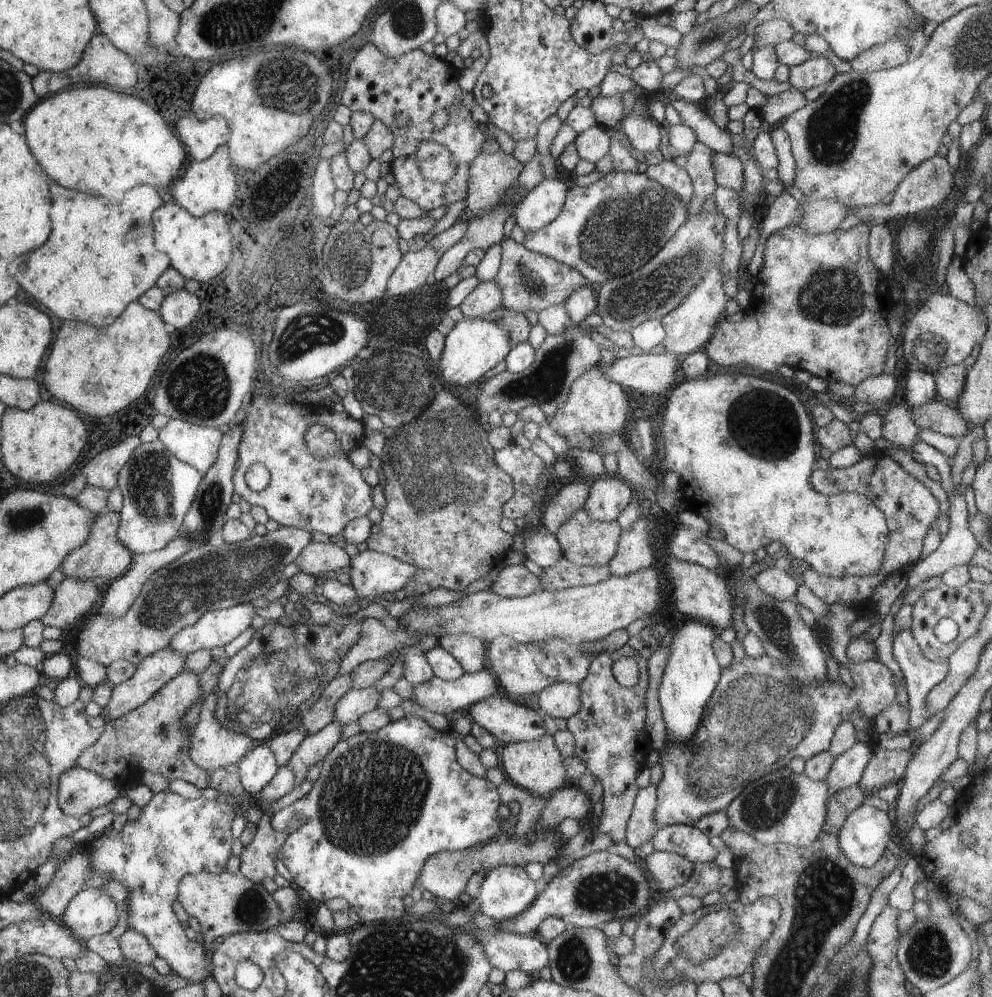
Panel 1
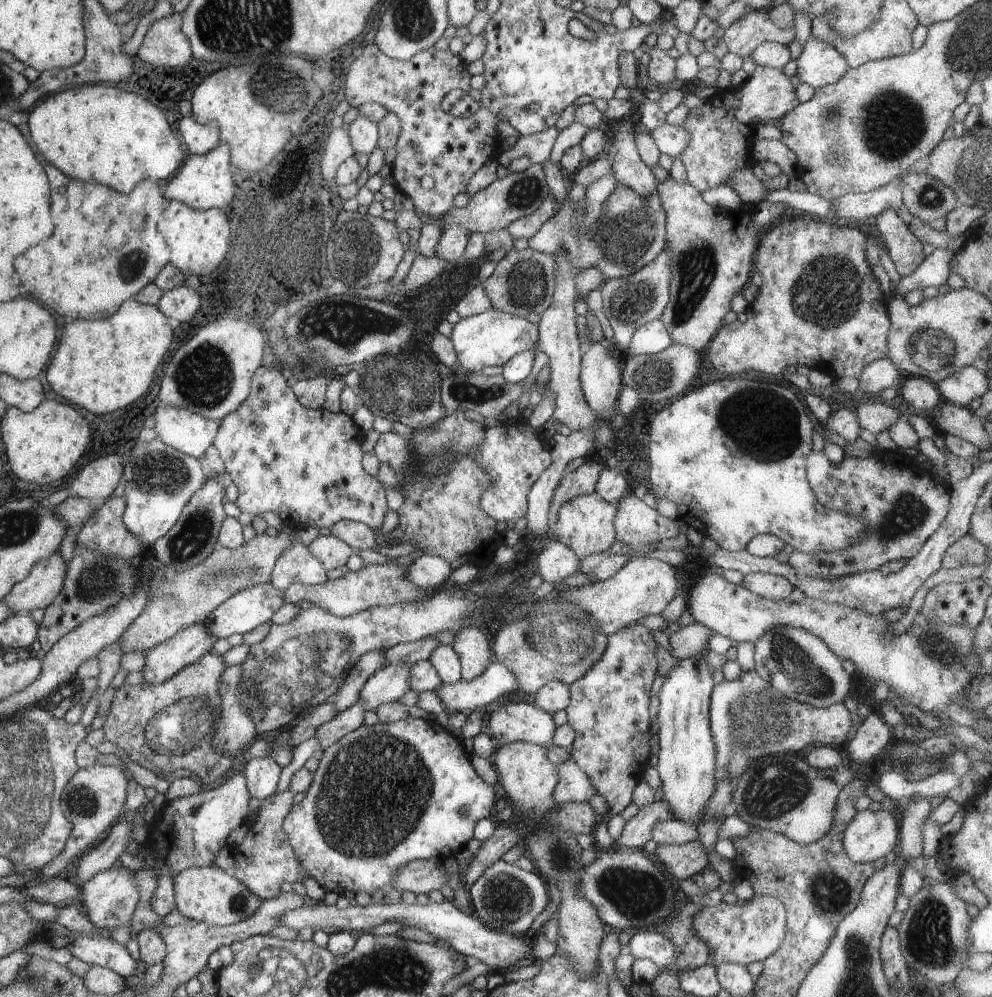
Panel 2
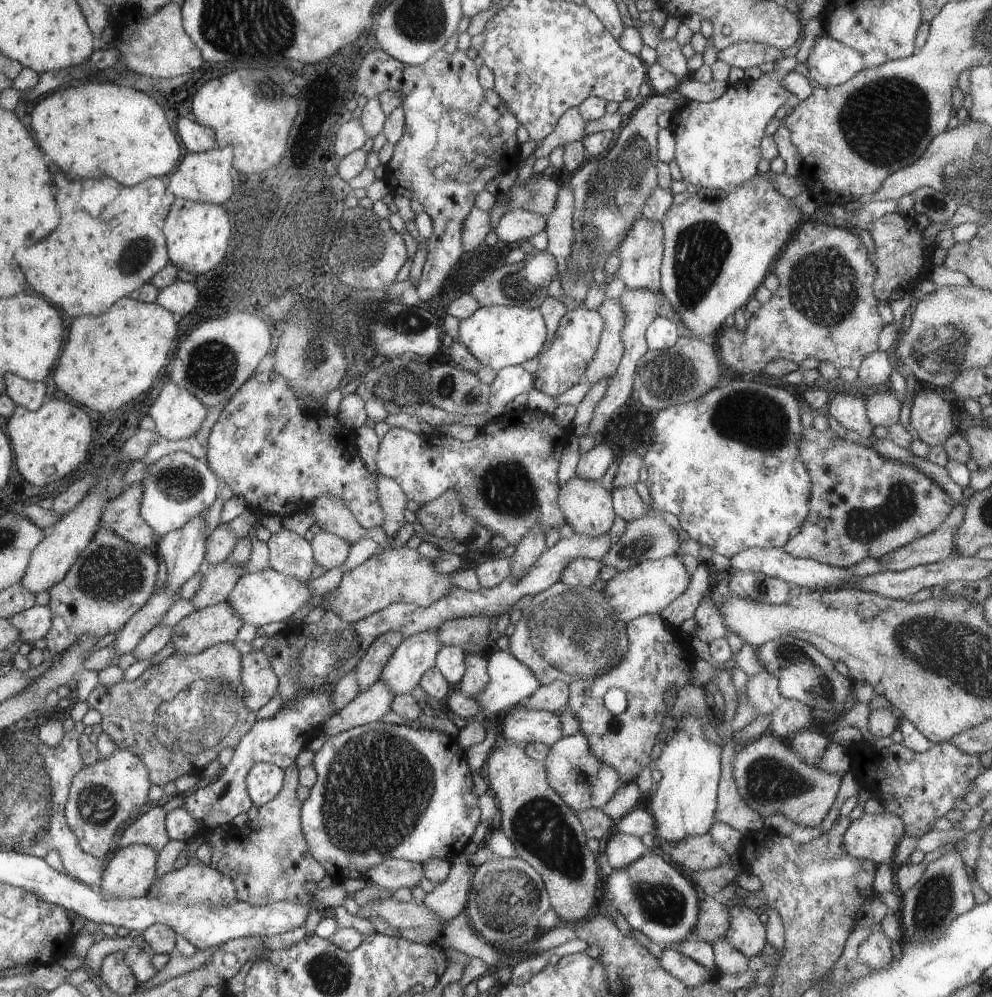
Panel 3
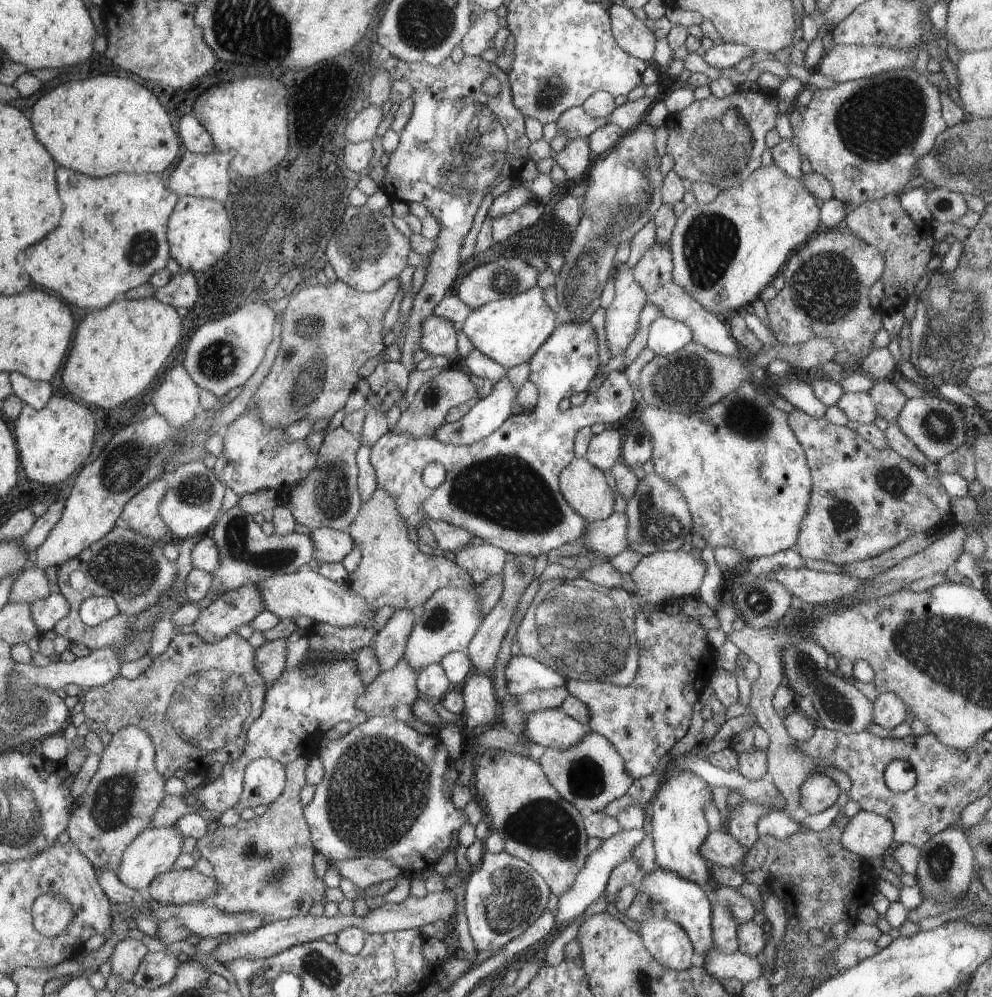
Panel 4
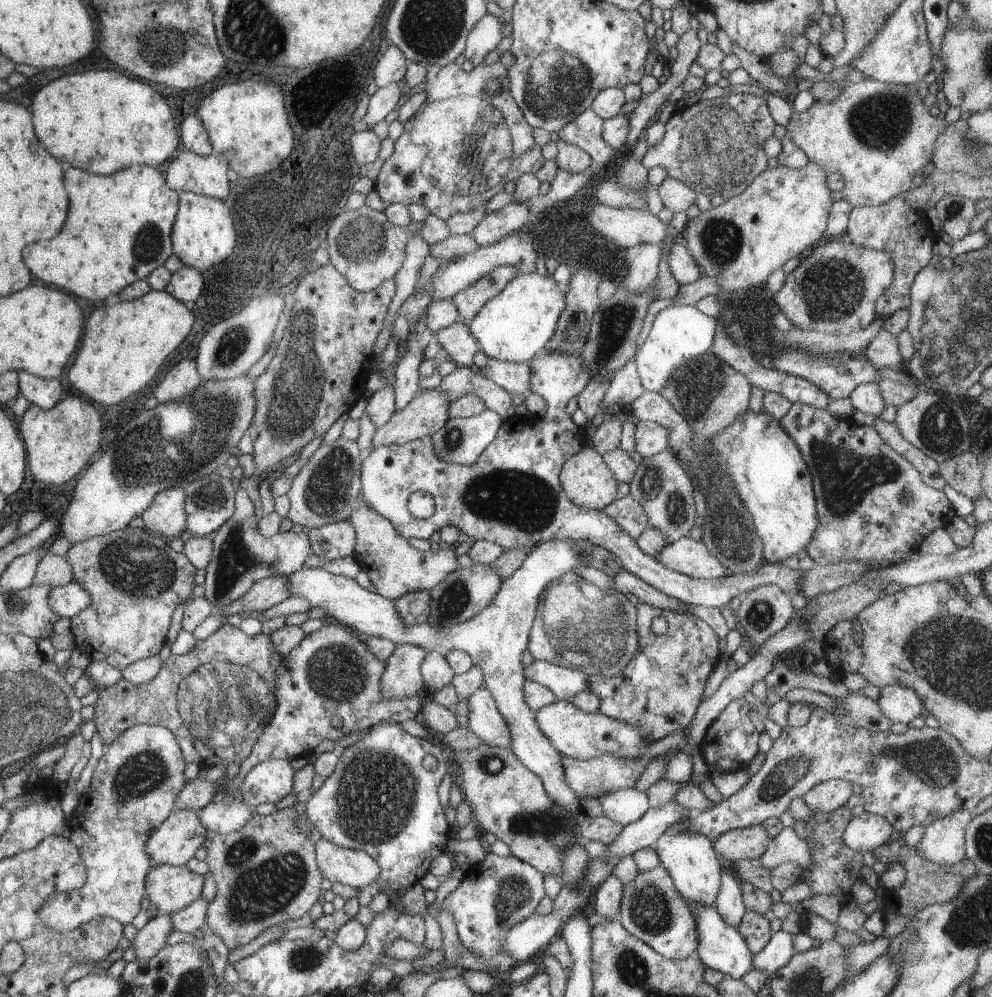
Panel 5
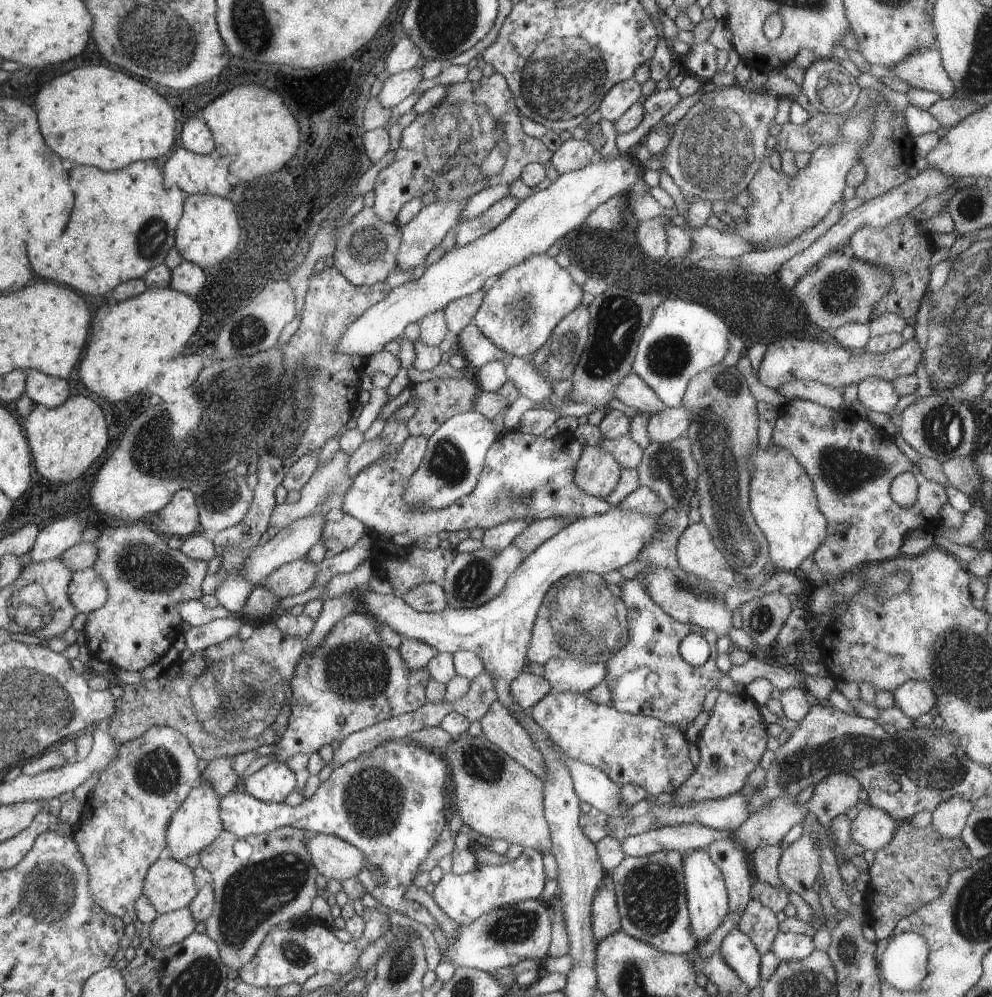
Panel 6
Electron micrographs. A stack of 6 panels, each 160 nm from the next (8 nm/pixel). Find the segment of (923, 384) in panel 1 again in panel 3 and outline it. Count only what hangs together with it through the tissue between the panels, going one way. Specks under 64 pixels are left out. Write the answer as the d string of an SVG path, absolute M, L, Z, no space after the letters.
M936 389L920 390L913 397L910 410L911 428L916 438L930 446L943 446L943 442L958 431L950 403Z

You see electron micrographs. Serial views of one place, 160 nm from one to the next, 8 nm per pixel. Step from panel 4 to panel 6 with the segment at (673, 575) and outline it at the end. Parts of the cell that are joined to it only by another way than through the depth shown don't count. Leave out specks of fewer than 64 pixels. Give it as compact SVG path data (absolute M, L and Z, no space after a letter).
M704 522L691 524L680 534L677 556L679 568L700 580L722 583L727 587L737 579L721 549L714 545L714 538L710 536Z

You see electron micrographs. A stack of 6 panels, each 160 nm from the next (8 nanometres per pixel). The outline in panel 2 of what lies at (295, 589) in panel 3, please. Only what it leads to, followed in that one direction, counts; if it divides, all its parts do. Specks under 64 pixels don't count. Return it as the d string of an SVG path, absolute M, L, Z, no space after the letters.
M271 582L259 584L246 590L241 590L234 597L228 598L218 609L213 610L202 624L215 639L227 639L232 634L244 634L254 630L263 622L268 622L272 615L286 604L283 592L271 585Z

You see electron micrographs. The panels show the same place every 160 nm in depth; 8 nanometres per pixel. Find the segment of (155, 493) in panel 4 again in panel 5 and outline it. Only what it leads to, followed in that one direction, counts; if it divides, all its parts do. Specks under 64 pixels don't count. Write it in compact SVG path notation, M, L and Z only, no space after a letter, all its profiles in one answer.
M181 487L168 488L148 510L140 514L144 528L162 534L169 540L180 537L188 522L187 495Z

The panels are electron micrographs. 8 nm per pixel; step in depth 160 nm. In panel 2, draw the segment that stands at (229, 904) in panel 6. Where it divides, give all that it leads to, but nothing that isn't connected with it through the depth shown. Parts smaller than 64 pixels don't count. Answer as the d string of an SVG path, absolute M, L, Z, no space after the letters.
M287 789L261 801L256 818L246 824L248 832L244 841L237 846L231 846L228 853L235 860L231 873L256 893L261 898L261 902L280 896L282 894L280 884L284 882L294 884L304 878L303 863L296 856L290 839L283 829L284 819L294 806L292 798L294 798L294 792Z

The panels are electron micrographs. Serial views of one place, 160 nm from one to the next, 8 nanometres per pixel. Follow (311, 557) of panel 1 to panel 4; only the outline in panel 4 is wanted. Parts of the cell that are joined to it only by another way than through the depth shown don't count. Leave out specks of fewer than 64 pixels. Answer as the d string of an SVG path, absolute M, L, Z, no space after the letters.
M329 527L311 530L309 538L314 546L313 557L321 563L342 563L355 545L349 533Z

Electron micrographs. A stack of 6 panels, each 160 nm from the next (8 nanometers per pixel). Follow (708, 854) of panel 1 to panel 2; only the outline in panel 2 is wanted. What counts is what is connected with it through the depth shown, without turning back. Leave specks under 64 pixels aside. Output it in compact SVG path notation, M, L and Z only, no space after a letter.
M659 820L653 829L653 840L658 845L683 845L699 841L699 832L692 821Z

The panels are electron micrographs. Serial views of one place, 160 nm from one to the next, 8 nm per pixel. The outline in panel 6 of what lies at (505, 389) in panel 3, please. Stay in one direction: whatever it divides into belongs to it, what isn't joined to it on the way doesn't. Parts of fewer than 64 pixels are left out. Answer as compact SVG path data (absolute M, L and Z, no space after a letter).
M464 412L452 417L449 421L444 422L438 430L429 438L427 450L423 457L423 463L416 468L416 473L408 480L406 492L404 492L404 502L412 508L426 508L426 510L444 510L462 496L466 496L478 486L480 472L484 468L484 462L490 446L497 440L494 432L494 424L488 418L478 412Z

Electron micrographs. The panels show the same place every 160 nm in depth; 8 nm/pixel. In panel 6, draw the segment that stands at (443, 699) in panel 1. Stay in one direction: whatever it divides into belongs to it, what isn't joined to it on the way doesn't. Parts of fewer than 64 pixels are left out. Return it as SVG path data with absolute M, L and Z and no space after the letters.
M552 658L544 664L544 677L558 692L586 694L606 678L606 664L588 663L580 659Z

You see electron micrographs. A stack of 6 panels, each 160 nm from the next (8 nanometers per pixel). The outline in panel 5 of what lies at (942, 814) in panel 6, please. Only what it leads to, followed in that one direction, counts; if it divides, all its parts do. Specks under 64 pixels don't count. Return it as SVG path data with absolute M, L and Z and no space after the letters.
M956 810L940 820L934 820L918 844L918 854L930 862L954 866L965 858L965 829L974 815Z

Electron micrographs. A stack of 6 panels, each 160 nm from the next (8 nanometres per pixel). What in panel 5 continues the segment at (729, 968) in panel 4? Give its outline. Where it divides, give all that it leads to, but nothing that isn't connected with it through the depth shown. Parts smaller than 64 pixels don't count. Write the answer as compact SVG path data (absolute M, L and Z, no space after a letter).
M779 931L773 934L769 944L762 952L754 955L754 968L764 970L772 975L778 968L786 966L794 954L794 935L788 932Z

